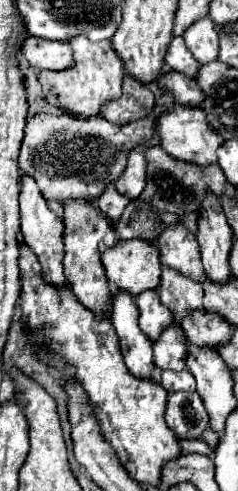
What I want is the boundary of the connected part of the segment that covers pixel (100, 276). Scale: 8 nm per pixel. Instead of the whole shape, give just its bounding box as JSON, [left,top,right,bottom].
[64,202,118,316]

